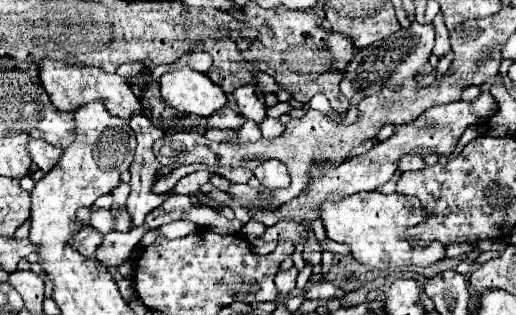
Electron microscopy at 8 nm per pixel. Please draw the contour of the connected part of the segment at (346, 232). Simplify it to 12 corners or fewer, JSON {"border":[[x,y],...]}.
{"border":[[360,191],[324,201],[326,237],[376,269],[428,267],[444,245],[412,247],[414,197]]}

